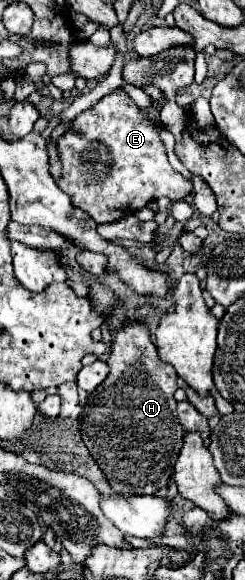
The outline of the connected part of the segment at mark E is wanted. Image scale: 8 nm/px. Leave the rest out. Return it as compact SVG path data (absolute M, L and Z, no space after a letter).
M122 87L102 97L94 107L82 111L74 119L70 131L58 141L58 157L62 161L62 179L58 181L58 187L64 189L72 203L82 207L82 211L86 211L96 223L112 223L120 217L134 215L158 197L180 201L192 193L192 181L174 171L166 157L166 149L160 139L160 127L142 115L140 107Z

